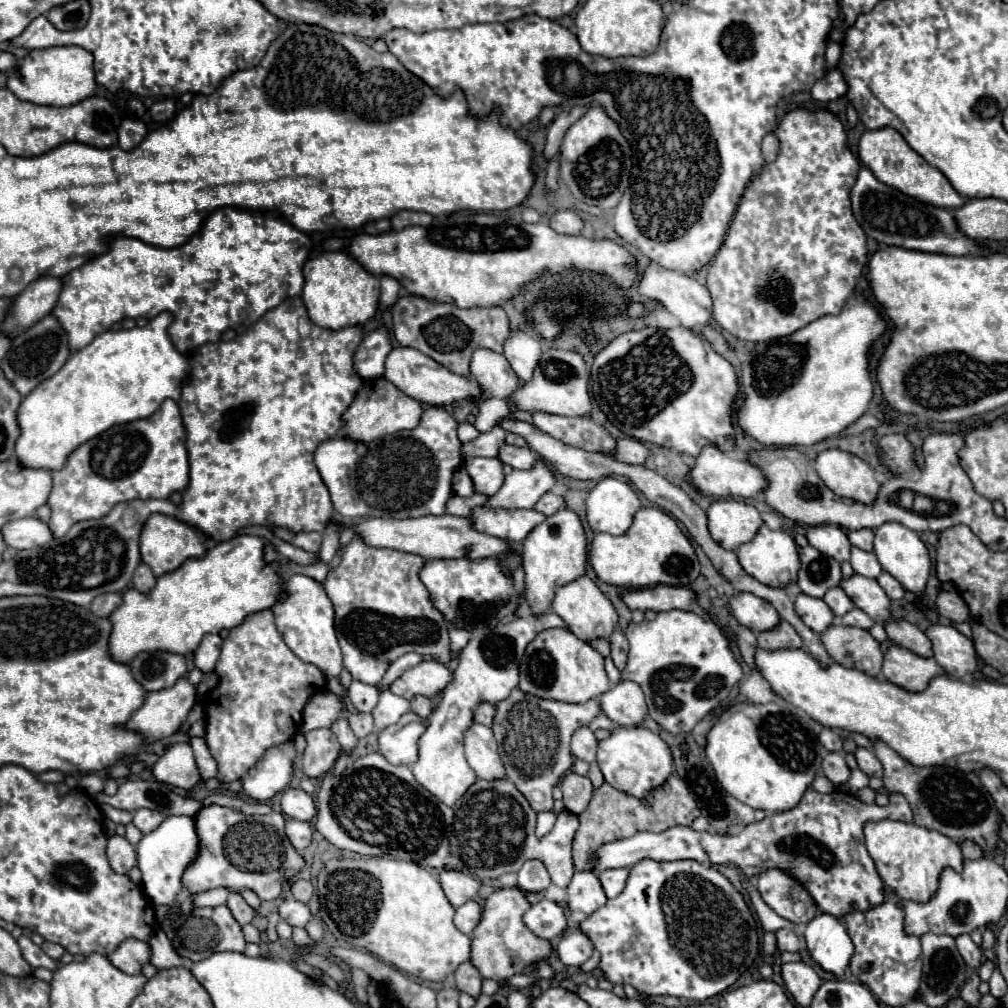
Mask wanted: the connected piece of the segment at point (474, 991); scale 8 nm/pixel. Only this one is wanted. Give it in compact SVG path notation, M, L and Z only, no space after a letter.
M470 961L462 963L462 965L456 969L454 977L456 977L456 987L458 987L458 991L468 993L468 995L474 997L474 999L480 997L480 993L482 993L482 977L478 975L478 971L472 967Z

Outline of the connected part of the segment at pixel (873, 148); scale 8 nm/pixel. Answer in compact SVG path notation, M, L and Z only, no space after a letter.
M892 127L864 131L858 141L858 157L882 183L902 191L904 195L910 195L922 203L946 207L950 211L964 205L964 199L960 197L960 193L954 191L950 181L944 177L944 173L938 171L936 167L932 167L930 163L926 163Z

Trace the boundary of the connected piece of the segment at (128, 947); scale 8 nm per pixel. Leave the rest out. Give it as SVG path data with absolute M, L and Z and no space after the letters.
M126 939L114 953L108 955L112 965L116 965L120 971L128 975L138 975L142 971L142 965L150 961L152 949L146 941L138 939Z

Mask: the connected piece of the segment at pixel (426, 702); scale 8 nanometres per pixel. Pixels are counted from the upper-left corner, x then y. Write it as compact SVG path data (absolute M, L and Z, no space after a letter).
M424 695L414 697L414 699L410 701L410 705L412 705L412 711L414 711L416 715L420 715L422 719L426 719L426 717L430 715L430 711L432 711L432 701L430 701L428 697L424 697Z

